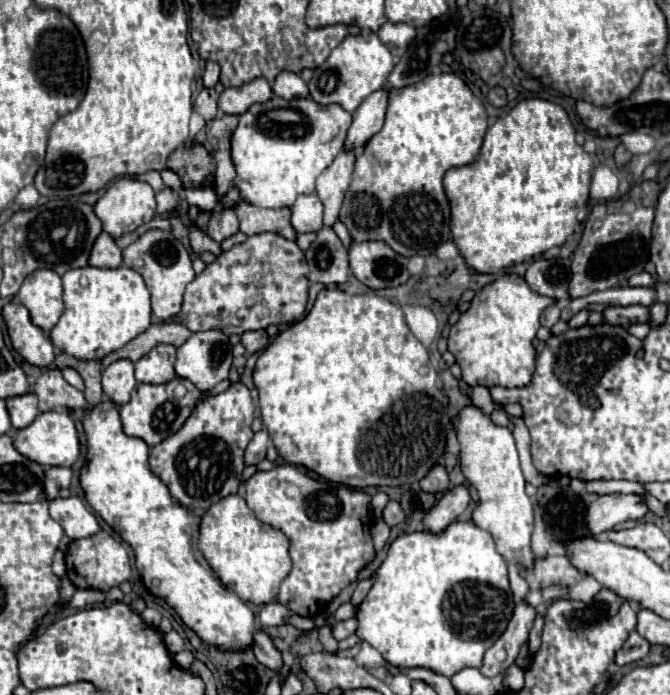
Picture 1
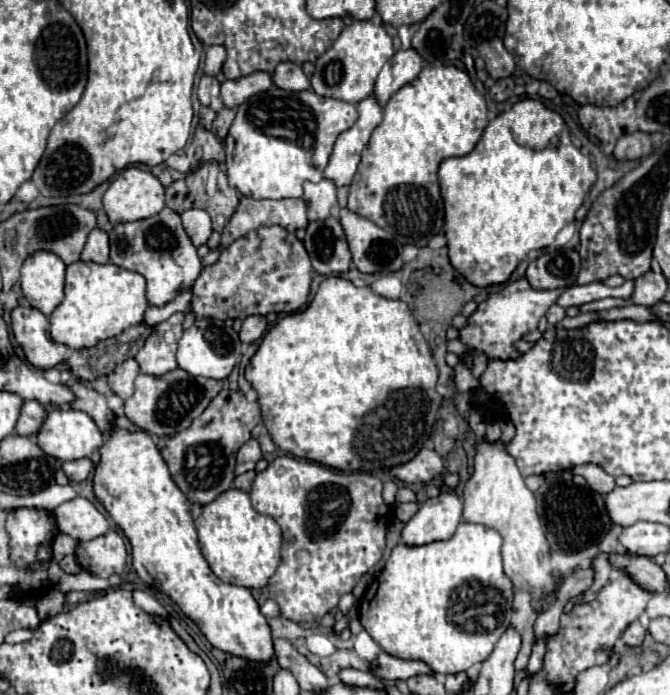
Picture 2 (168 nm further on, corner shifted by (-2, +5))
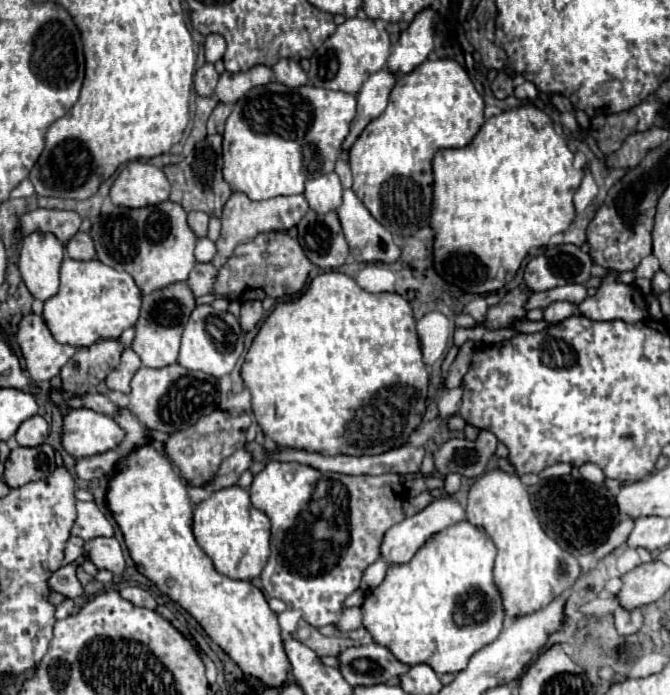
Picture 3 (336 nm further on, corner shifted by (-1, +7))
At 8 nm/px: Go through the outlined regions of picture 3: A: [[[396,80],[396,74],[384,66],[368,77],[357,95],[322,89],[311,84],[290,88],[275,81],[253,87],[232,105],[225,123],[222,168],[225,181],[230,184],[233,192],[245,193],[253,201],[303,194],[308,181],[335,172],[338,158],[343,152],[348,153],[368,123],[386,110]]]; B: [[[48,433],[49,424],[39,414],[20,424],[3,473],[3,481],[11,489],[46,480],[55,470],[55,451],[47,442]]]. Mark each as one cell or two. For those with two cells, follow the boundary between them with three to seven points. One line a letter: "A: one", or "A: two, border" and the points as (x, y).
A: two, border (357, 95), (355, 116), (349, 126), (349, 132), (341, 144), (343, 151)
B: two, border (46, 442), (35, 446), (14, 445)

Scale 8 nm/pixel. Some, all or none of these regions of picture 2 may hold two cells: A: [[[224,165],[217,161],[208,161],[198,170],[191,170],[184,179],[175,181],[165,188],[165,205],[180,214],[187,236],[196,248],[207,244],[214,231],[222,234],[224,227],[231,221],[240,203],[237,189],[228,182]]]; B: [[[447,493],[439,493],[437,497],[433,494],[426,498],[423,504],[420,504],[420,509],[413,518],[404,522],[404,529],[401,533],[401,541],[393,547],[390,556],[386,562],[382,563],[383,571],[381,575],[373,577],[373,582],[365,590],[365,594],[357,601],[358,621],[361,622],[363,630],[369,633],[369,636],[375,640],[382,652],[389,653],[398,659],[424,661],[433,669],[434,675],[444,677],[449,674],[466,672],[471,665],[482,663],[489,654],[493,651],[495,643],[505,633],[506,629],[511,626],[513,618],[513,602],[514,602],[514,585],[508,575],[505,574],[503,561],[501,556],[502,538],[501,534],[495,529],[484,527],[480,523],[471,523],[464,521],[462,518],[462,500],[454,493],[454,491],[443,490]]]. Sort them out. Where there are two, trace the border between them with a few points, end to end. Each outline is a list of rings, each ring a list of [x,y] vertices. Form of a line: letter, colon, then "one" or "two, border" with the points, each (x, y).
A: two, border (180, 214), (187, 208), (202, 208), (209, 215), (211, 227), (214, 230)
B: two, border (462, 518), (456, 526), (454, 533), (448, 538), (417, 545), (400, 542)

